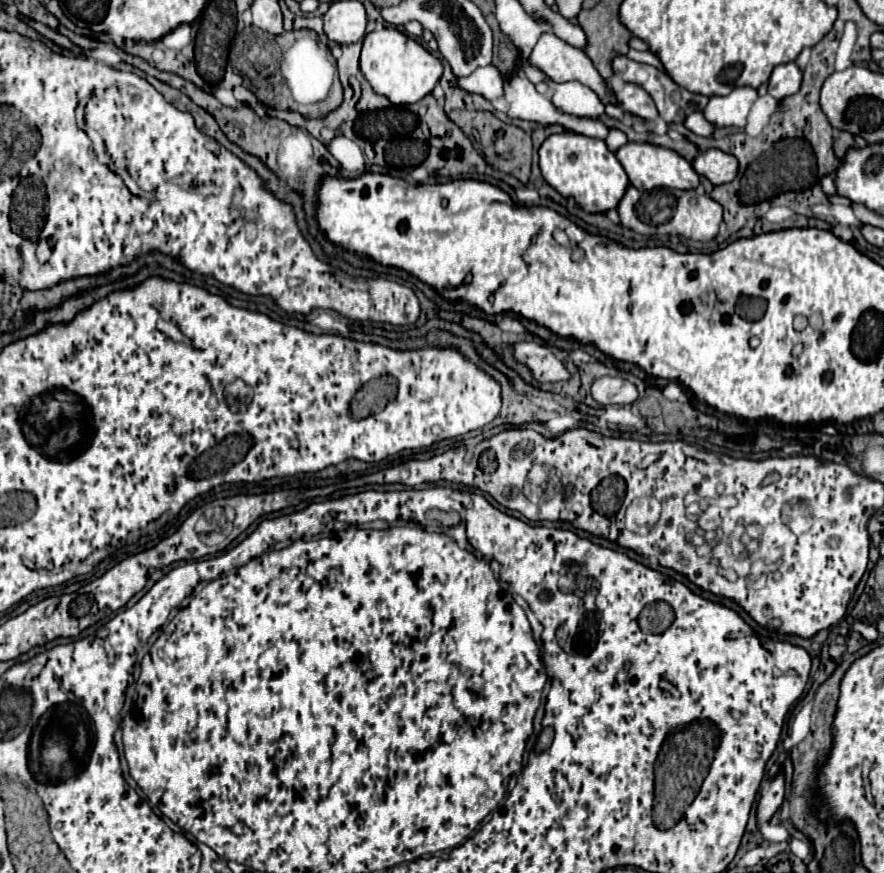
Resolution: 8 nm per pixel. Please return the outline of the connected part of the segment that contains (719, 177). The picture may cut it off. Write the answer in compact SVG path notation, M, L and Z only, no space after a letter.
M708 149L698 153L692 161L692 167L698 175L704 175L714 185L730 183L738 175L738 161L720 149Z

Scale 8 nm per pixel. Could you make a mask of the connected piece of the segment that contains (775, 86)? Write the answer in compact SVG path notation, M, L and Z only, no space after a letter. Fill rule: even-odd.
M796 63L778 65L770 79L768 79L768 93L774 99L784 99L794 95L802 85L802 71L796 67Z

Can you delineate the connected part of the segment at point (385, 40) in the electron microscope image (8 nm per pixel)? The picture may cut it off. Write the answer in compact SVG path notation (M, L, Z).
M394 27L372 31L364 37L360 71L378 95L388 97L394 105L410 105L424 99L442 77L442 63L426 51L416 39L404 35Z

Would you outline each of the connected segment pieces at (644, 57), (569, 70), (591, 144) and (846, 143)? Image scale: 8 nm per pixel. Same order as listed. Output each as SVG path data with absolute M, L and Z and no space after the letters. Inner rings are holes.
M630 49L626 56L632 60L652 65L661 71L666 72L658 57L656 57L651 51L637 51L635 49Z
M544 33L544 35L540 37L540 41L536 43L534 51L532 51L532 53L530 53L530 57L528 57L528 63L530 63L530 65L534 65L536 69L540 69L544 75L548 75L554 83L578 81L578 83L582 83L582 85L586 85L586 87L590 87L590 89L594 89L594 93L598 93L598 99L602 101L602 105L612 103L612 105L620 107L620 105L618 105L618 101L614 101L614 91L612 91L612 89L608 89L606 81L600 77L600 73L596 71L596 67L594 67L594 65L592 65L592 61L590 61L590 57L588 57L584 51L574 49L572 45L566 45L562 39L554 37L554 33Z
M572 131L550 135L540 147L540 169L544 179L564 197L574 197L586 213L606 213L616 209L630 181L612 151L600 139L590 139Z
M842 131L842 133L840 133L840 137L838 137L833 144L833 150L836 157L838 159L843 159L844 155L846 155L846 151L848 151L850 147L854 147L854 137L852 137L850 133Z

